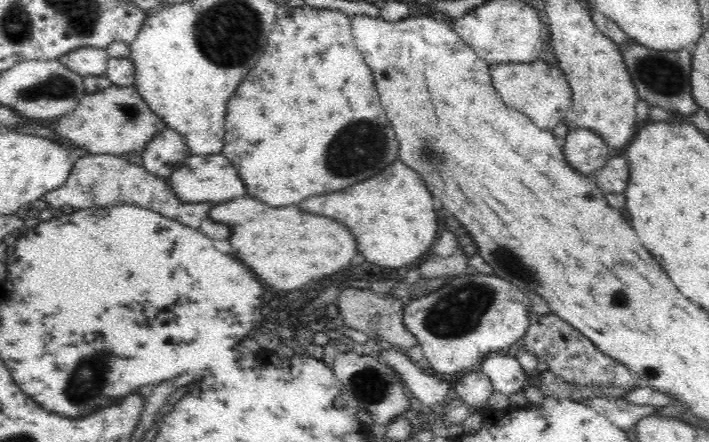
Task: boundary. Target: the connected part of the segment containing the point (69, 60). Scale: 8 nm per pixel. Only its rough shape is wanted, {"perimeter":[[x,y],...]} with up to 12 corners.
{"perimeter":[[80,47],[57,60],[84,76],[105,76],[106,49]]}

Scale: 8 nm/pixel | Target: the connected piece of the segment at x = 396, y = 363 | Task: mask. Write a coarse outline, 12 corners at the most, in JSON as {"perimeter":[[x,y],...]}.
{"perimeter":[[381,349],[395,370],[426,406],[443,404],[451,385],[416,366],[406,351]]}

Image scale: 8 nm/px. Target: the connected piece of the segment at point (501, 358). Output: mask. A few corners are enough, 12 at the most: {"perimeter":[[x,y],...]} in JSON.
{"perimeter":[[490,354],[480,370],[494,390],[506,396],[537,387],[539,371],[526,386],[516,357]]}

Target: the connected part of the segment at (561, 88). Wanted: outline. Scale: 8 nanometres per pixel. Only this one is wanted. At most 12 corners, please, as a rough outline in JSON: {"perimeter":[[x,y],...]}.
{"perimeter":[[492,65],[494,87],[510,108],[552,131],[573,93],[558,66]]}

